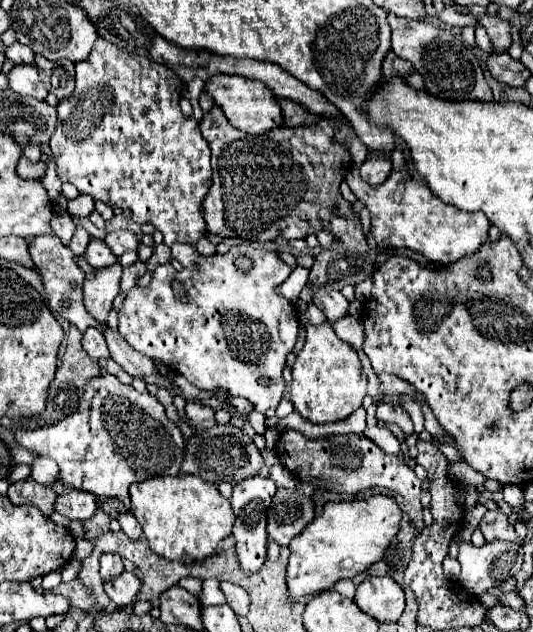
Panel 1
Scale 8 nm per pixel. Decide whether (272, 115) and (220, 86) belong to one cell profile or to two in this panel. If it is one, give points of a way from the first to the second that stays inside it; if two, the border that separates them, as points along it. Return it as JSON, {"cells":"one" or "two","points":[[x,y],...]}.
{"cells":"one","points":[[241,107]]}

